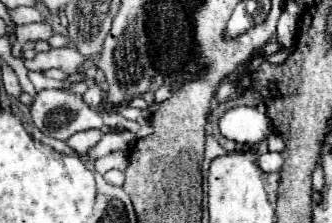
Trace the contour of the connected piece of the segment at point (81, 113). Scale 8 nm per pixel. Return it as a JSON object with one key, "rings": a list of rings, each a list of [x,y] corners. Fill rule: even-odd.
{"rings":[[[61,89],[39,91],[29,111],[37,129],[61,141],[67,141],[81,129],[109,131],[97,113],[81,101],[81,95],[69,95]]]}

